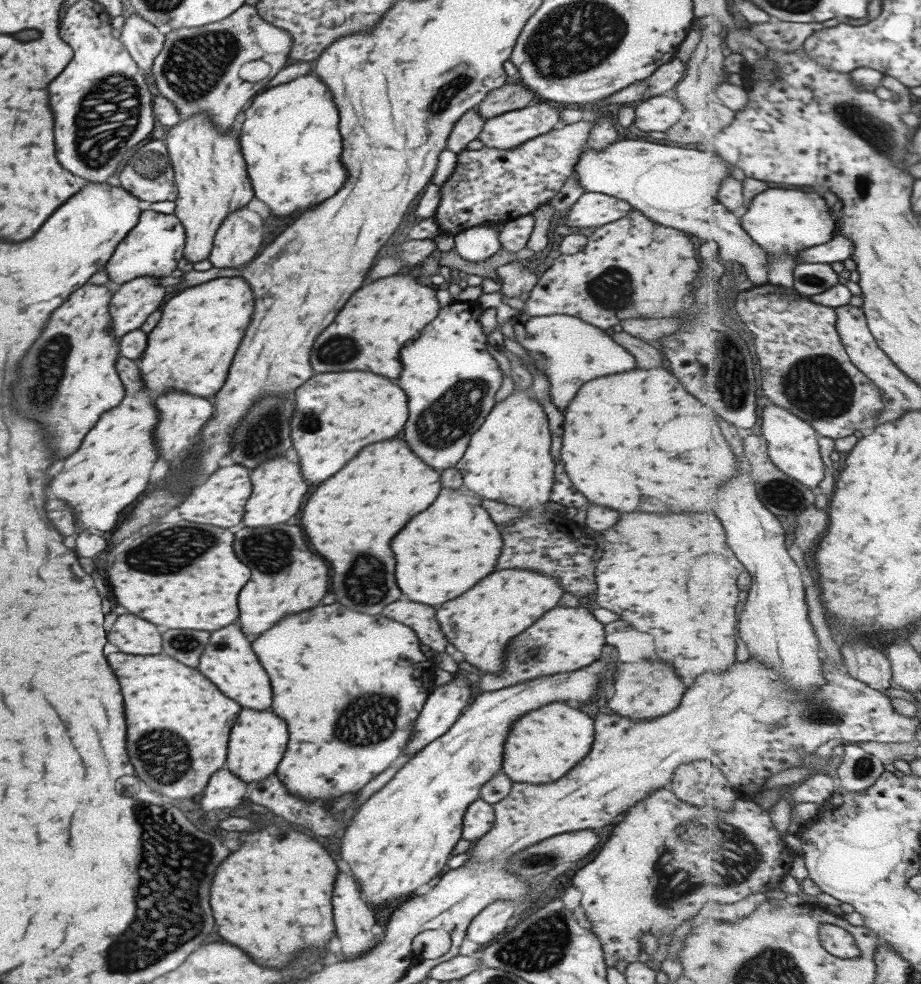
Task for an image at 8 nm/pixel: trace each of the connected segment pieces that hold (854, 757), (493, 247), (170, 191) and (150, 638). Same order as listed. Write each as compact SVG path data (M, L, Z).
M853 743L845 747L837 772L839 788L849 792L865 792L885 772L885 766L877 756L867 754L859 744Z
M473 226L457 232L454 237L453 249L461 259L481 262L501 248L499 244L499 227Z
M157 139L137 148L119 172L119 186L140 201L157 203L176 198L174 172L164 144Z
M131 614L117 616L115 624L107 632L107 642L115 644L123 654L159 654L161 634L157 626L135 618Z

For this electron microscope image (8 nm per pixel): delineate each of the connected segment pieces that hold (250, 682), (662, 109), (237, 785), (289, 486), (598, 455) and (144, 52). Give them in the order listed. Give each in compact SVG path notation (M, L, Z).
M229 624L221 630L215 630L209 636L209 644L205 646L205 650L199 658L199 672L205 678L209 678L209 682L213 682L227 698L233 698L241 708L261 712L261 710L269 710L271 707L272 693L267 674L263 672L261 664L251 650L249 640L235 624Z
M663 95L635 102L634 112L633 124L650 134L663 134L677 121L688 119L681 102Z
M217 770L211 774L203 795L199 800L199 808L203 812L211 812L217 808L231 808L237 806L244 796L246 796L249 788L245 788L243 780L239 780L237 776L227 770Z
M275 456L261 462L250 472L250 482L251 494L245 503L242 518L243 526L247 528L287 522L291 516L299 512L309 485L301 476L299 464L295 461L290 462L285 456Z
M651 368L651 370L631 370L625 374L613 374L613 376L603 376L595 378L591 382L585 382L581 390L577 390L575 398L569 402L565 410L565 420L563 420L563 436L561 436L561 450L559 450L560 460L565 466L565 474L573 488L581 492L589 502L597 506L605 506L617 512L703 512L707 510L707 498L713 498L713 510L715 510L715 498L719 488L723 488L729 480L733 480L737 474L741 474L741 466L735 466L733 458L733 448L727 444L725 436L721 434L719 428L719 416L713 408L713 412L707 412L693 396L689 396L681 384L665 370L661 368Z
M132 13L124 18L118 39L137 66L145 70L147 76L151 76L149 70L153 59L163 46L163 34L159 33L157 27Z

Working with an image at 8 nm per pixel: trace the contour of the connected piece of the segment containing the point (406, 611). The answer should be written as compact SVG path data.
M400 598L397 602L392 602L385 606L383 616L411 628L420 644L429 646L431 650L437 653L437 662L433 662L434 668L445 670L452 674L458 670L457 663L452 660L450 655L445 653L444 649L447 640L437 622L436 608L425 606L425 604L407 602L405 598Z

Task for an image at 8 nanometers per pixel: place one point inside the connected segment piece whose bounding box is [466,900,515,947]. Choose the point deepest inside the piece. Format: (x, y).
(492, 920)

